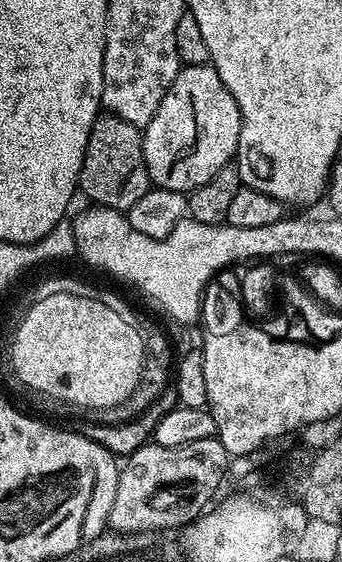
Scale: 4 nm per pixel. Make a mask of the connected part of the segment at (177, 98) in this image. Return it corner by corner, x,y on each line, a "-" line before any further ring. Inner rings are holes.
184,66
177,73
173,85
169,85
161,105
157,105
153,121
149,121
149,125
141,131
143,156
152,184
170,191
190,193
205,185
205,181
213,181
213,177
217,177
217,173
221,173
221,169
228,166
232,162
231,158
239,151
242,120
241,113
237,109
237,101
233,101
233,93
225,89
214,67

